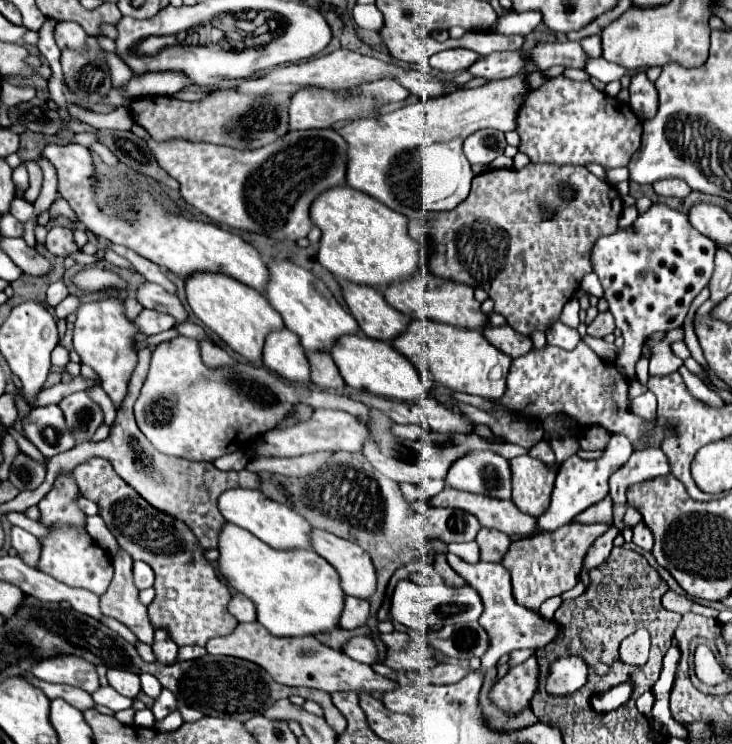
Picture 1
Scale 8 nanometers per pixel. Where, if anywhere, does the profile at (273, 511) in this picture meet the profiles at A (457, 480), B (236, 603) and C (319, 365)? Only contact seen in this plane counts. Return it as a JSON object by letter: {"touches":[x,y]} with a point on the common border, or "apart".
{"A":"apart","B":"apart","C":"apart"}

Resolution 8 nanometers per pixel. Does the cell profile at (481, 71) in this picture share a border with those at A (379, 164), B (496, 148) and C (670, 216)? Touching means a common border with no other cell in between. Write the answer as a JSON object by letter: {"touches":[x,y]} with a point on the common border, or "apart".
{"A":{"touches":[507,76]},"B":"apart","C":"apart"}

